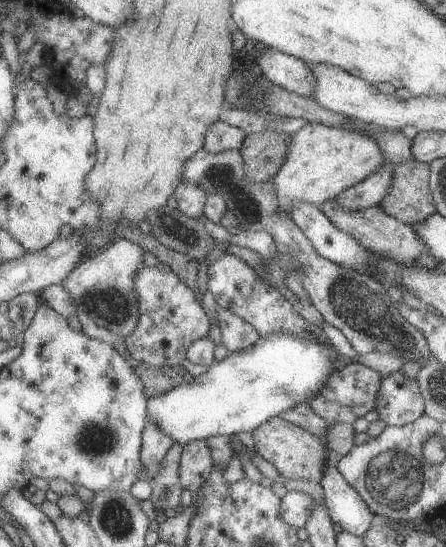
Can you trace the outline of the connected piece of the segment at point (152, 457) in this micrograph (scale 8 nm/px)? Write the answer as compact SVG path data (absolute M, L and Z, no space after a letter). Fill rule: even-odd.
M146 422L142 432L141 464L146 472L147 479L152 479L159 474L161 462L165 460L167 451L174 442L153 422Z

